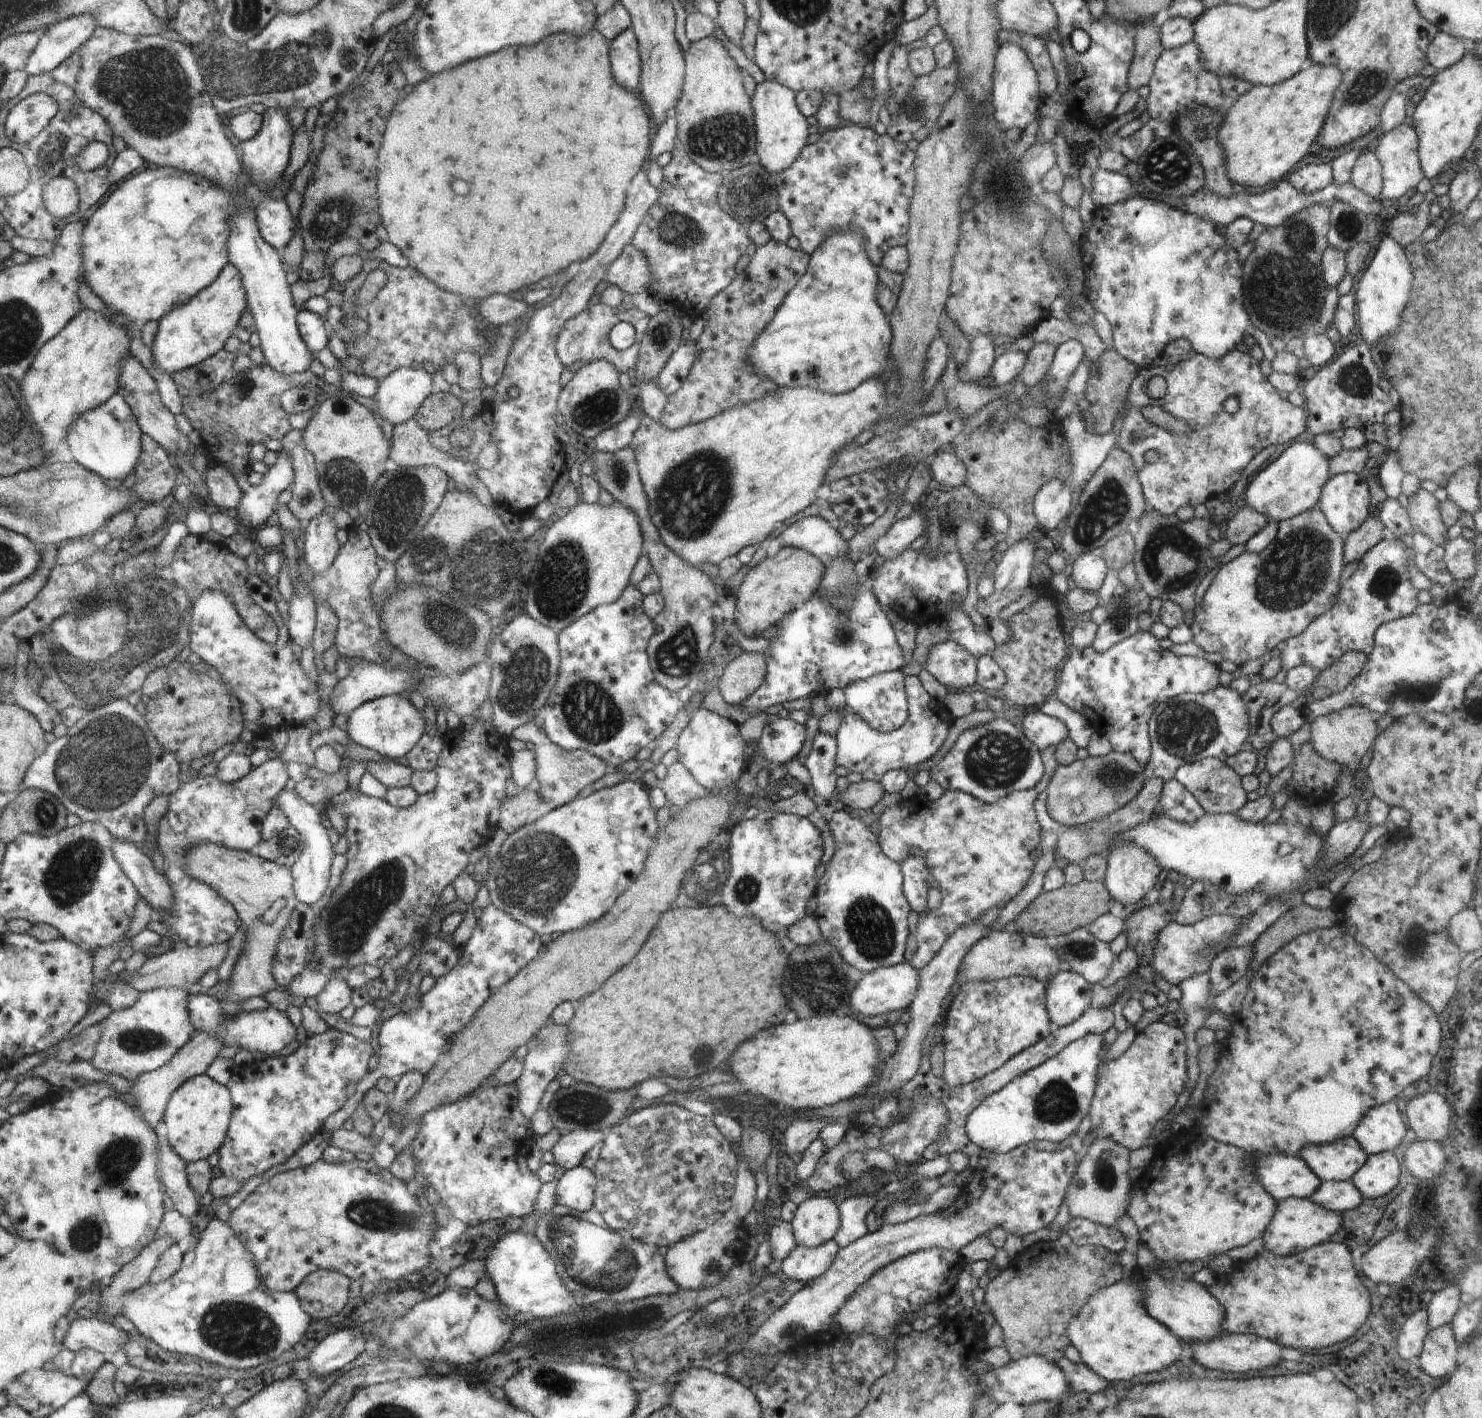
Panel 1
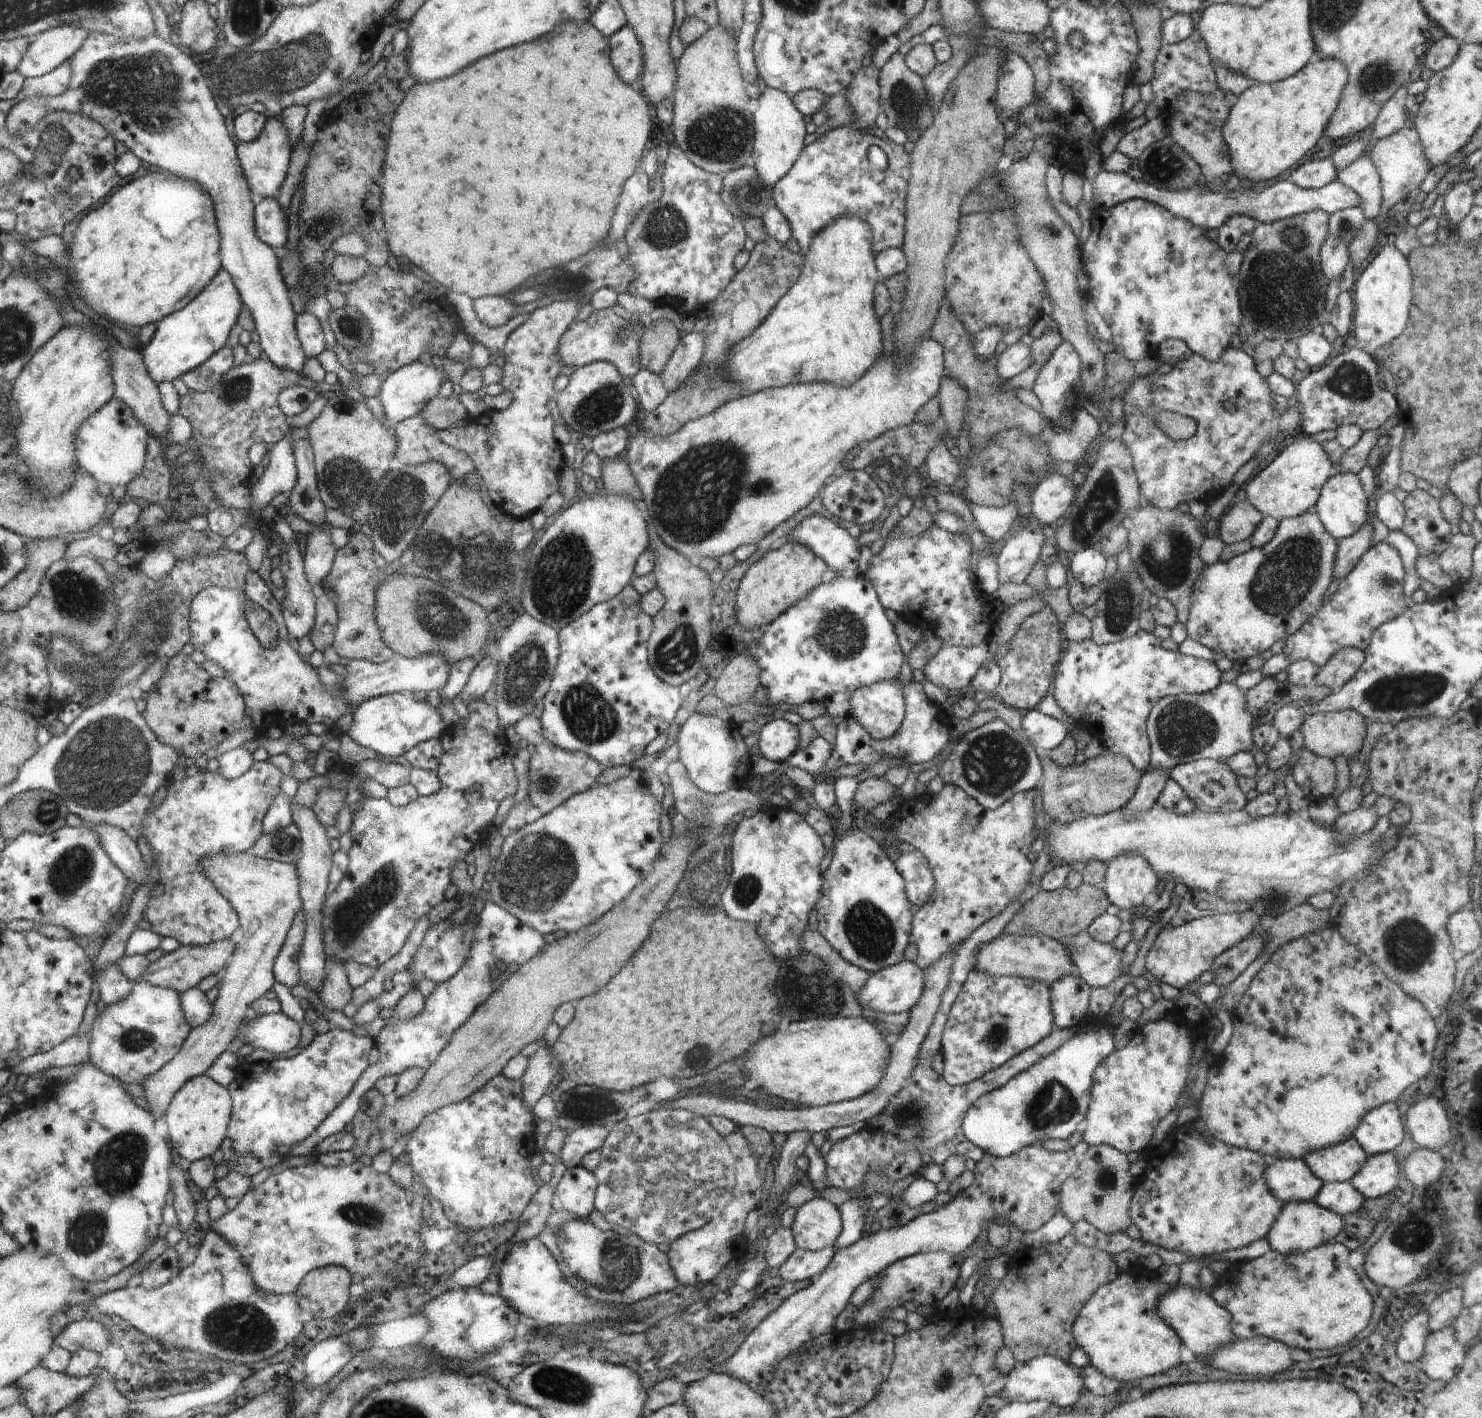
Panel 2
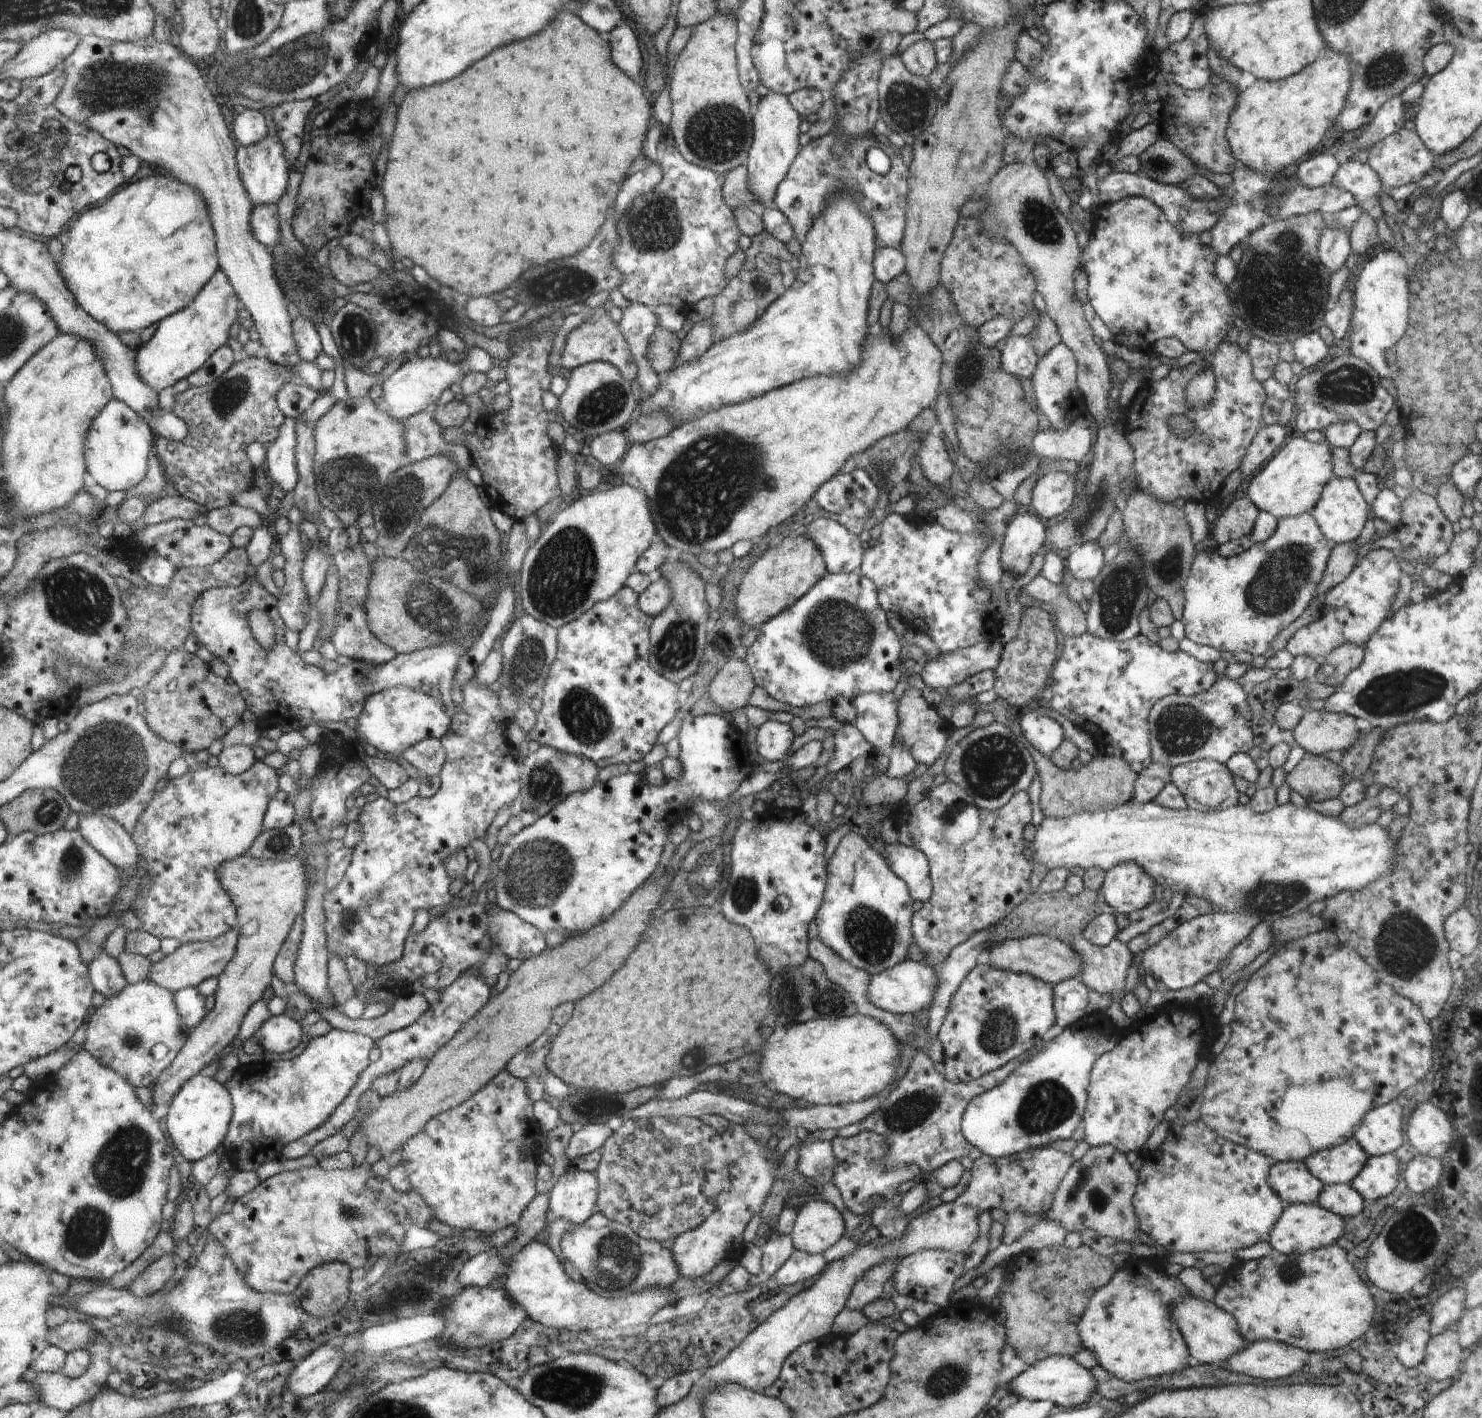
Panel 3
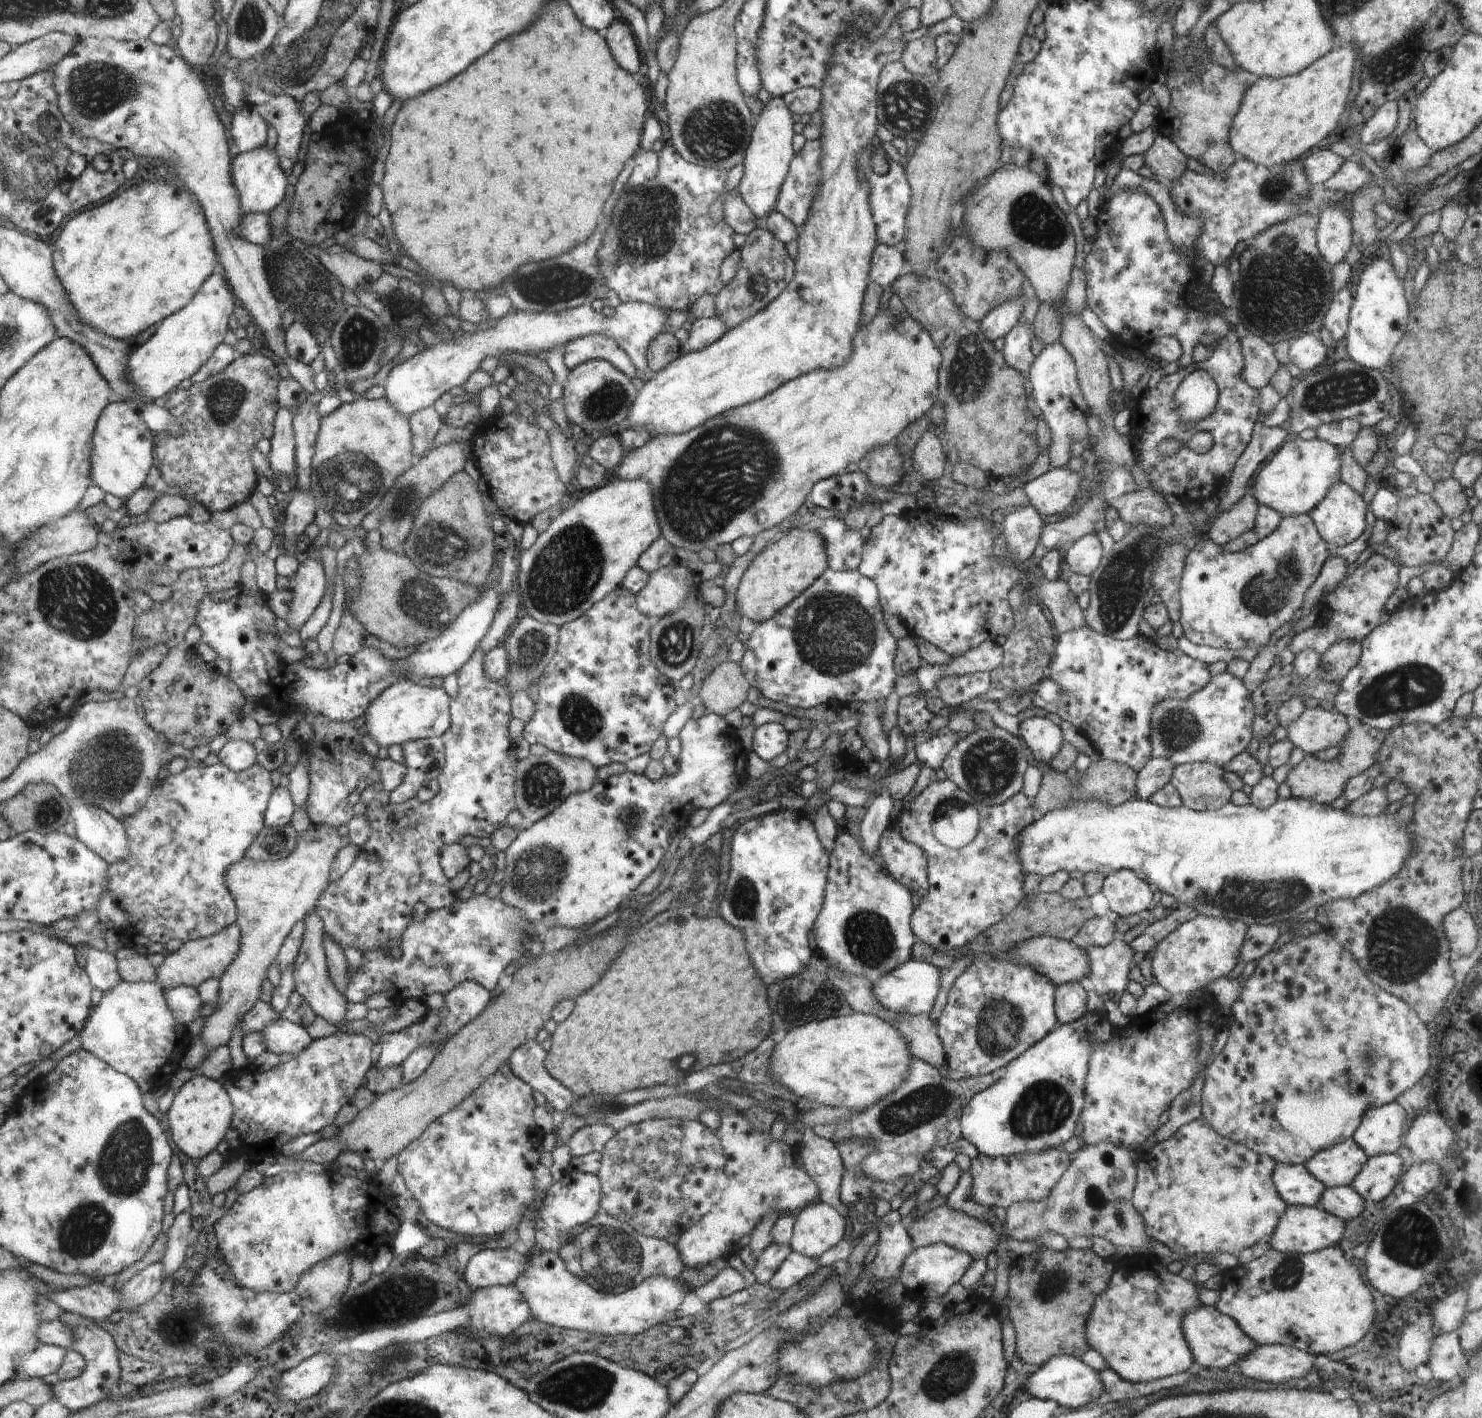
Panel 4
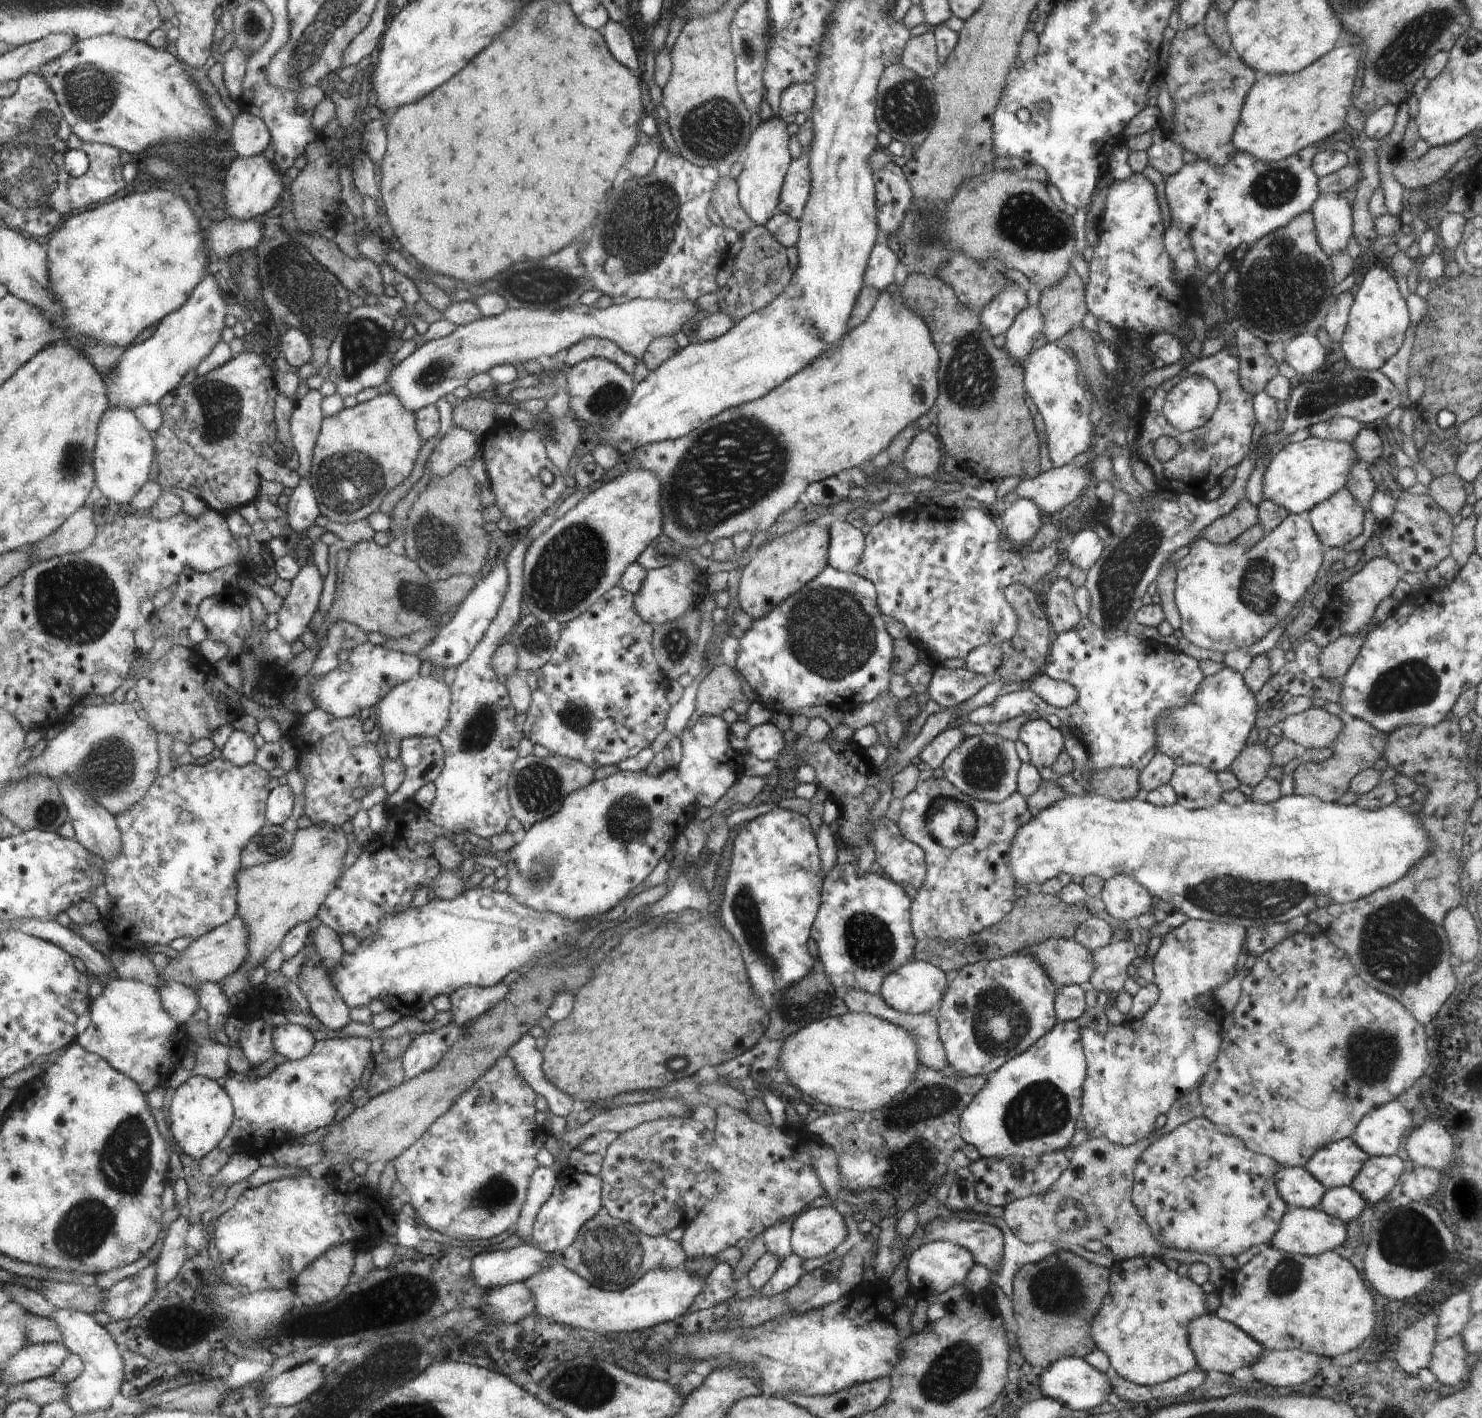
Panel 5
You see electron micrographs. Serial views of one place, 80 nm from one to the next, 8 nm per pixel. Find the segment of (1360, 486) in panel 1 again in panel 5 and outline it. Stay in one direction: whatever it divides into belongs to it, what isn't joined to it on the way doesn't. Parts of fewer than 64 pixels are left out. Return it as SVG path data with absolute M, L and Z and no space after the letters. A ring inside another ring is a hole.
M1344 487L1328 500L1312 507L1305 515L1320 542L1332 548L1343 547L1360 536L1363 530L1363 512L1363 506Z

